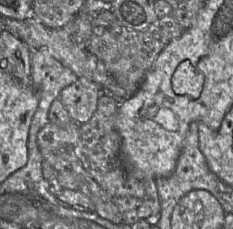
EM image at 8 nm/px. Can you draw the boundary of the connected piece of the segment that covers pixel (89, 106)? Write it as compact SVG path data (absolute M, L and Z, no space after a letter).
M80 78L63 89L58 99L63 103L71 119L82 125L93 116L101 95L99 85Z

